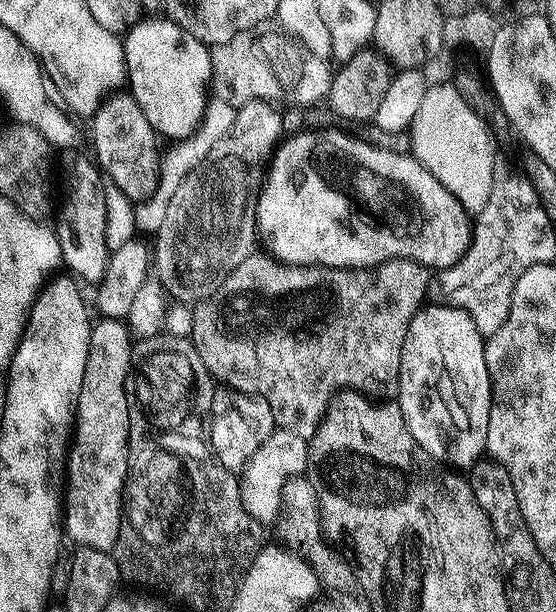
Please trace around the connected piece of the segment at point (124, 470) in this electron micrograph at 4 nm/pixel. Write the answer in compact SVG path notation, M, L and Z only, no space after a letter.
M102 318L90 329L90 353L88 362L84 366L84 382L80 386L78 403L76 405L76 415L74 417L74 431L72 433L72 443L68 453L68 463L66 465L66 483L64 485L64 532L70 536L79 548L91 548L101 552L110 552L113 544L117 542L118 535L124 532L124 493L126 491L126 477L130 471L130 461L132 459L132 444L130 448L130 396L126 393L126 380L132 376L132 335L127 325L118 318Z

